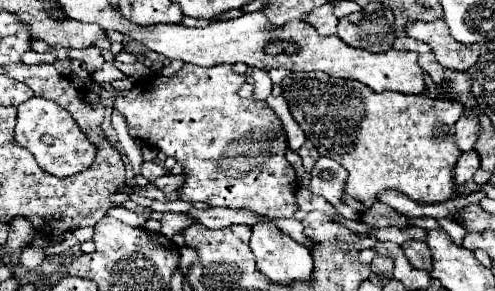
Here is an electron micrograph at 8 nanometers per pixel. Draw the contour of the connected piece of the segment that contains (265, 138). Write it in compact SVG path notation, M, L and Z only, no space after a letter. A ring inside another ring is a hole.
M185 64L173 76L149 76L131 90L123 90L115 96L113 108L127 120L129 134L145 144L155 146L165 156L177 160L183 166L183 184L177 188L179 200L207 202L211 206L247 208L269 218L291 218L297 210L295 202L295 170L285 158L287 132L279 116L261 100L241 98L237 92L243 84L243 74L237 74L229 64L217 64L201 68Z

